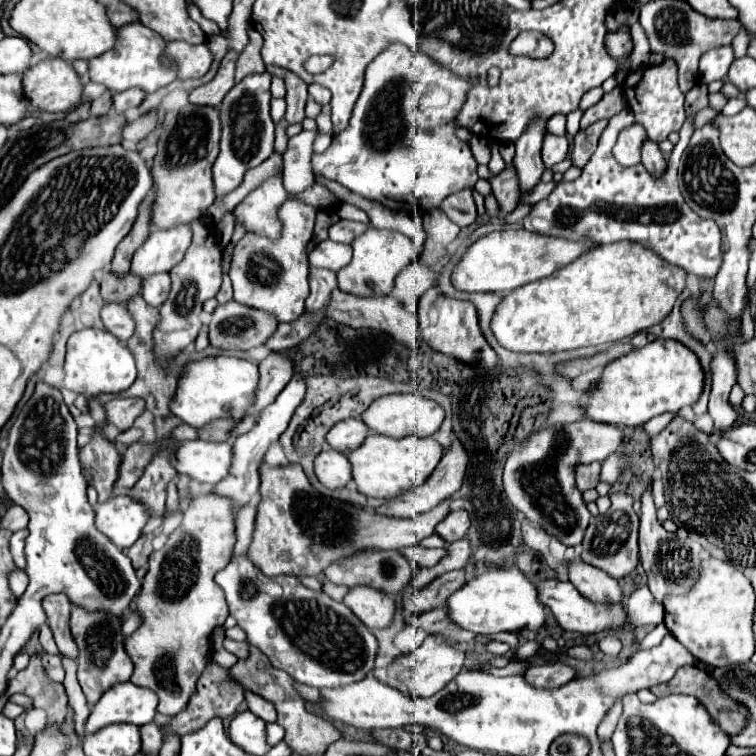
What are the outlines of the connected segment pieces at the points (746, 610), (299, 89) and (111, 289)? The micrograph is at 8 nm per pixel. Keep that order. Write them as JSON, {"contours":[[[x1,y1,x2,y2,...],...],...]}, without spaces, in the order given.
{"contours":[[[705,557,697,583,683,595,665,597,665,627,683,643,697,661,709,667,747,663,755,653,753,609,755,593,749,579,727,561]],[[269,65,267,73,281,77,285,81,287,87,287,95,285,95,285,103,287,103,287,111,285,111,285,121,291,123,301,123,305,119,305,103,307,103,307,85,305,81,301,81,295,73,289,73,287,69]],[[107,271,105,281,101,283,101,297,107,303,127,305,127,301,139,293,141,293,141,279,133,277,131,273,129,277,111,277,111,273]]]}

